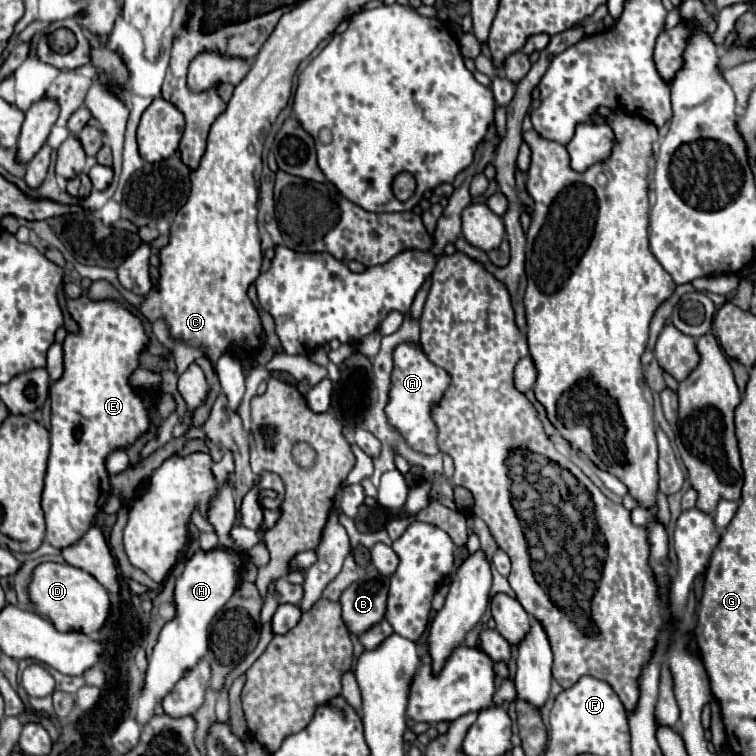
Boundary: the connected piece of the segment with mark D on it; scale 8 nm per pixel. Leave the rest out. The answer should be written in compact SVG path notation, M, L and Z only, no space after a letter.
M40 563L32 571L28 597L34 609L40 615L48 617L52 625L62 633L66 631L78 631L84 635L96 633L104 625L110 611L110 599L106 589L90 573L68 563Z

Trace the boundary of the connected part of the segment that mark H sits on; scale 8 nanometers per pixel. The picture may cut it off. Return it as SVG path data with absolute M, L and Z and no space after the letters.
M196 551L196 555L186 563L186 569L182 577L176 581L176 617L164 625L160 631L158 643L152 651L152 657L148 657L148 671L146 671L146 685L144 691L138 697L138 713L136 721L142 725L148 721L148 717L154 715L156 703L176 685L180 677L188 669L192 669L204 655L206 655L206 637L210 621L216 617L216 613L228 603L232 593L238 587L240 581L240 569L244 565L244 557L234 551Z

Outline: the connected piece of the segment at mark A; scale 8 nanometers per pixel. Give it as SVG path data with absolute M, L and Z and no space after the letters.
M412 345L396 347L392 389L390 389L390 401L386 407L386 415L388 415L390 425L394 425L404 435L408 445L420 453L426 453L426 455L438 453L436 425L430 417L430 409L436 401L440 401L448 383L450 383L450 375L442 367L428 361L428 357L420 349L412 347Z

